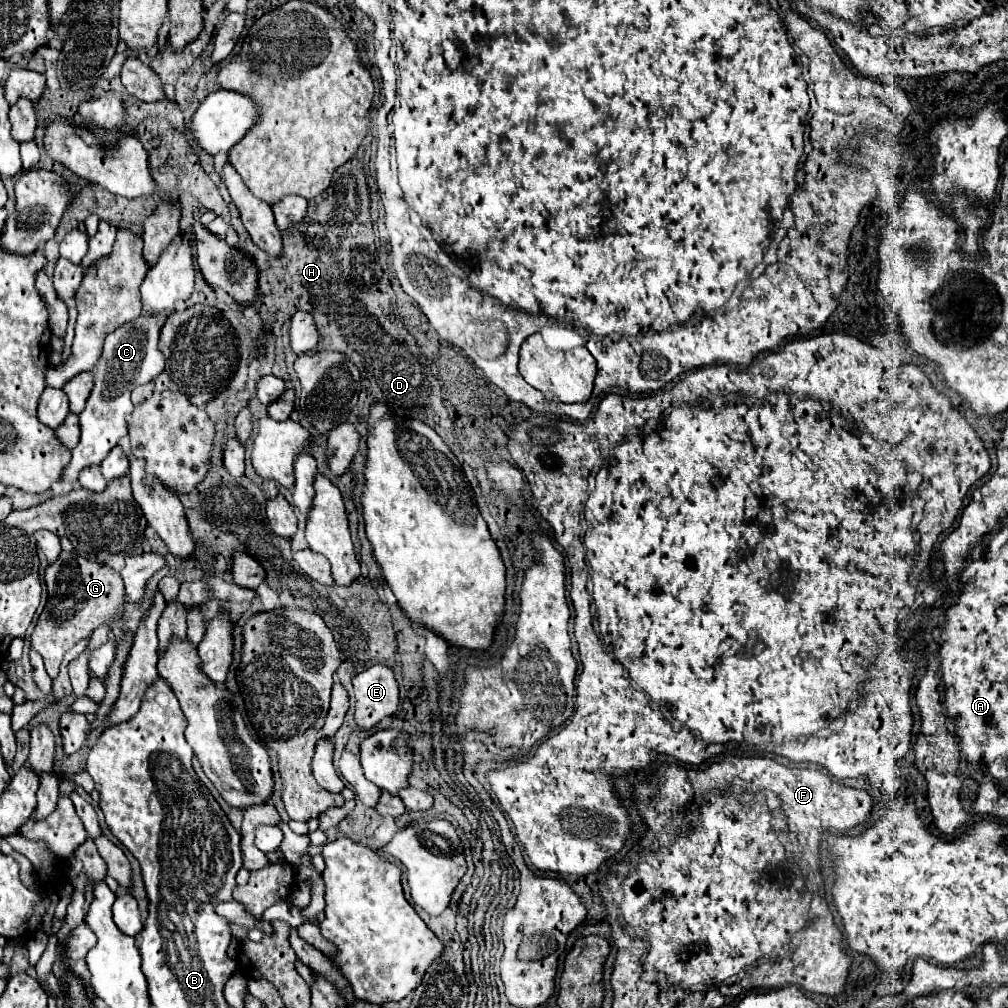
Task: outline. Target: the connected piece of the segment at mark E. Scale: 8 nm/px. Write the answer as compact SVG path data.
M374 665L354 679L356 697L356 723L362 729L378 725L384 717L392 715L400 703L400 689L392 667Z

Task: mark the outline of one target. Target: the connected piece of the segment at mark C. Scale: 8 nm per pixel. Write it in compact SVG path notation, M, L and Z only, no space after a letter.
M148 313L140 315L134 321L128 321L126 325L120 325L114 333L106 337L102 355L94 369L94 389L86 399L84 411L80 413L80 443L72 449L72 461L66 467L62 481L74 481L86 465L102 463L108 451L118 445L118 441L126 435L126 417L134 409L130 401L132 389L152 383L164 367L164 357L158 349L162 323L164 321L160 321L160 315Z

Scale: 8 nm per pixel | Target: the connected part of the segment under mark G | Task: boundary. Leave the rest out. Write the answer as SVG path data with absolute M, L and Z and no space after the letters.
M60 553L56 563L50 563L44 573L48 587L48 603L32 631L32 649L44 657L50 677L58 677L64 653L88 637L96 627L112 623L122 613L122 577L110 567L90 561L78 553Z

